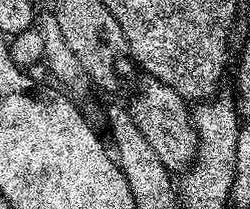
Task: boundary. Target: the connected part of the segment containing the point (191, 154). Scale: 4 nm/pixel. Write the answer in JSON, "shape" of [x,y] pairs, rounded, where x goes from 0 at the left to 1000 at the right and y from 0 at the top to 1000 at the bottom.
{"shape":[[[580,359],[548,407],[548,450],[508,483],[524,569],[540,569],[540,608],[572,627],[572,665],[604,684],[620,742],[636,742],[652,799],[708,837],[768,794],[788,751],[788,632],[772,603],[760,488],[716,455],[668,397],[636,397],[636,378]]]}

